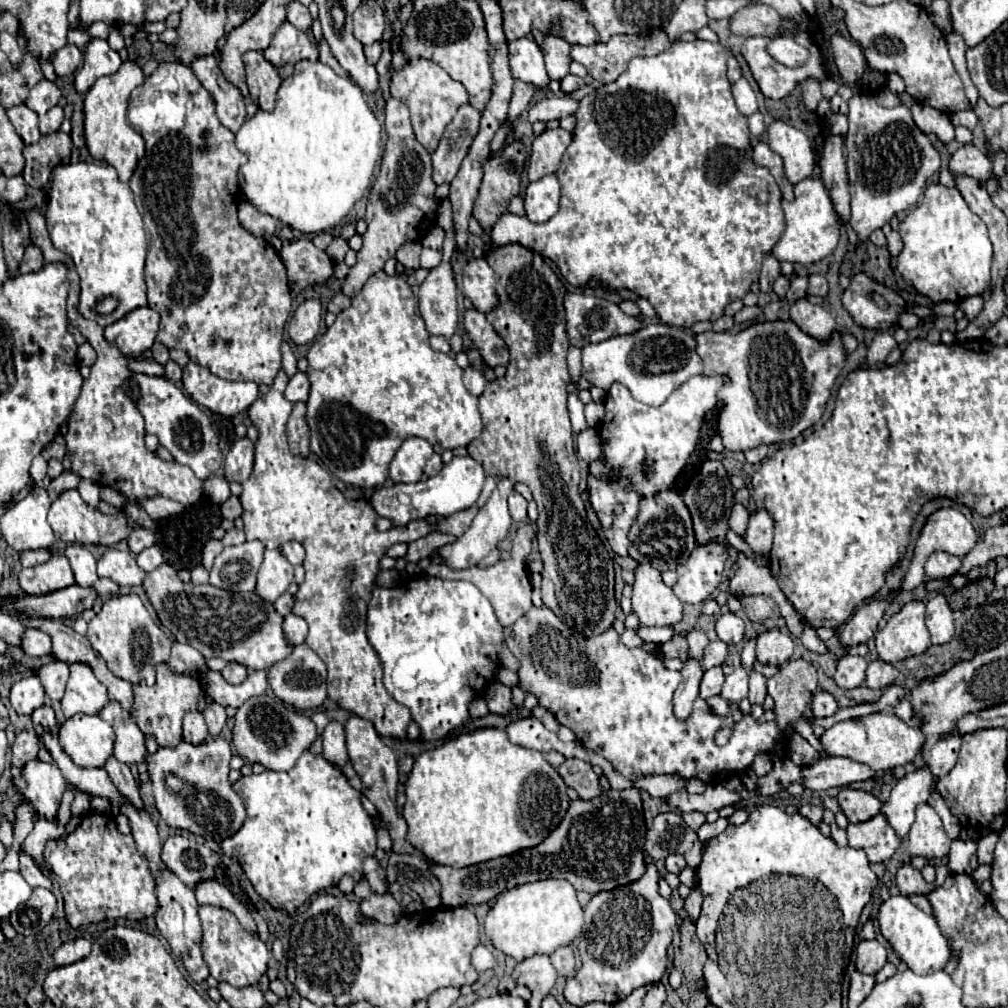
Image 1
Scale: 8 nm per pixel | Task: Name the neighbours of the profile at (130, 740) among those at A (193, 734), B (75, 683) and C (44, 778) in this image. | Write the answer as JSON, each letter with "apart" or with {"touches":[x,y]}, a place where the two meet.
{"A":"apart","B":{"touches":[102,706]},"C":"apart"}

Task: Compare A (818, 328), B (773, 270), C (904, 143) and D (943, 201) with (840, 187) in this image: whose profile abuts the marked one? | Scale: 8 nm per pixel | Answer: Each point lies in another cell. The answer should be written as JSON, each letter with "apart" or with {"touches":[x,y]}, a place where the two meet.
{"A":"apart","B":"apart","C":{"touches":[848,181]},"D":"apart"}

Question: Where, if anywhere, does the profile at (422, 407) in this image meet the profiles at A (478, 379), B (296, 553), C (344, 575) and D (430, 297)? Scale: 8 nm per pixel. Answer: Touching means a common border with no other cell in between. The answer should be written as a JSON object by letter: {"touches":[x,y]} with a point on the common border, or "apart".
{"A":{"touches":[465,385]},"B":"apart","C":{"touches":[323,465]},"D":{"touches":[420,314]}}

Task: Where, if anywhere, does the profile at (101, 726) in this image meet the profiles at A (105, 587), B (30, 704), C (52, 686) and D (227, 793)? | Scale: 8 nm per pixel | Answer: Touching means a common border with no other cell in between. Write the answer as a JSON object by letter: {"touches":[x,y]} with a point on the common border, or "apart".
{"A":"apart","B":"apart","C":"apart","D":"apart"}

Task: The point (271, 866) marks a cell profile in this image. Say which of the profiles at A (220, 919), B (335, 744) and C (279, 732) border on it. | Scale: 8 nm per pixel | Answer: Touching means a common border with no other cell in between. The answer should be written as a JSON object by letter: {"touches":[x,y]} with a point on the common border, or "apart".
{"A":"apart","B":{"touches":[331,762]},"C":{"touches":[291,767]}}

